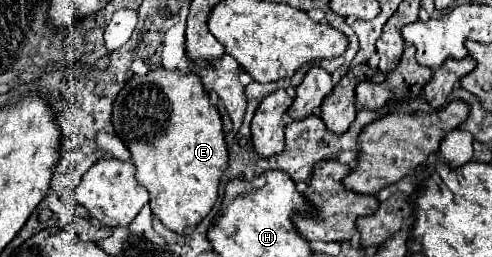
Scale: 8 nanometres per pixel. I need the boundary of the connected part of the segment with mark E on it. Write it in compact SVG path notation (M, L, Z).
M164 66L150 70L146 76L132 76L114 100L112 124L120 140L132 154L136 166L136 180L150 192L150 208L162 224L178 234L186 226L196 226L214 206L218 198L218 184L228 166L228 148L222 132L222 118L212 106L204 84L194 72L166 70Z

